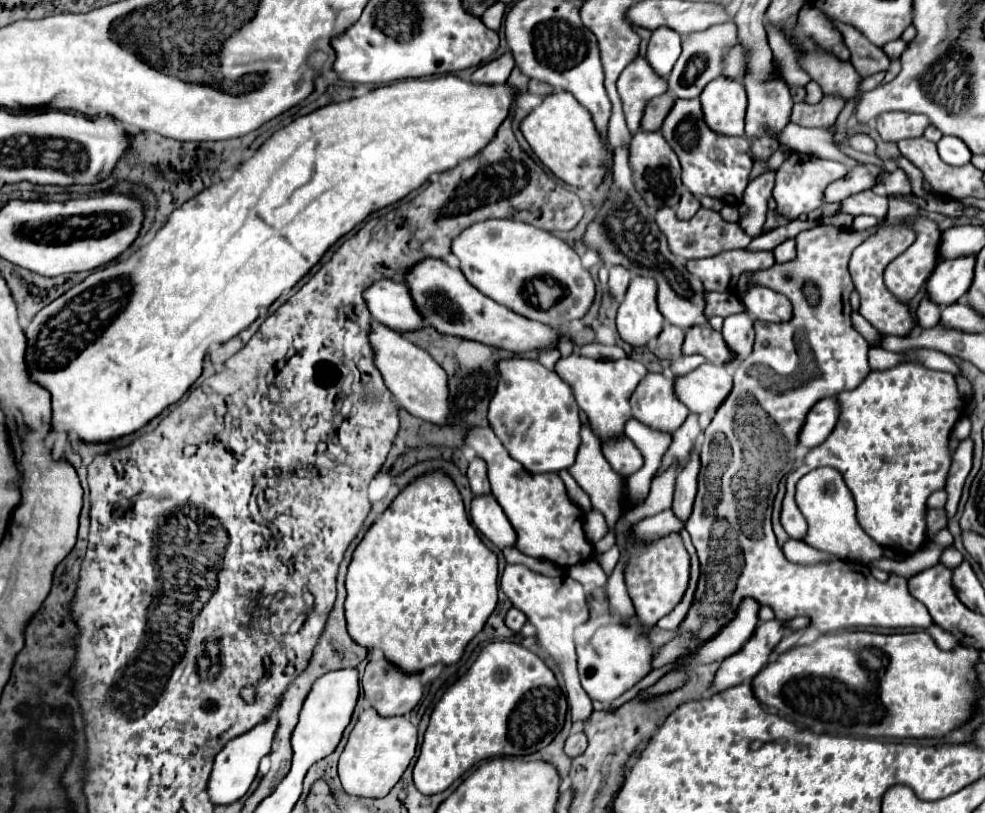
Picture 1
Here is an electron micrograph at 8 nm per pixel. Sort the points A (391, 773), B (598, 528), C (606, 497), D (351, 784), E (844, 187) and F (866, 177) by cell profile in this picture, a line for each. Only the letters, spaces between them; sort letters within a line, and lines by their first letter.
A D
B
C
E F

